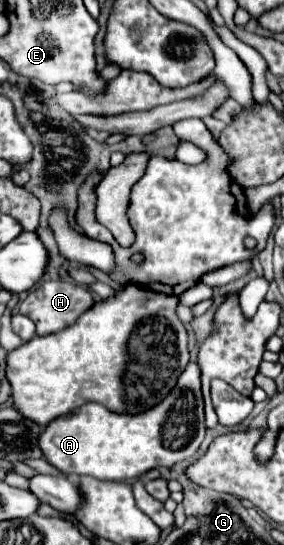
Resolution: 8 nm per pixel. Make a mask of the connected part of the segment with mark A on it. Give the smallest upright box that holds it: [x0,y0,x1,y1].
[38,362,206,480]

